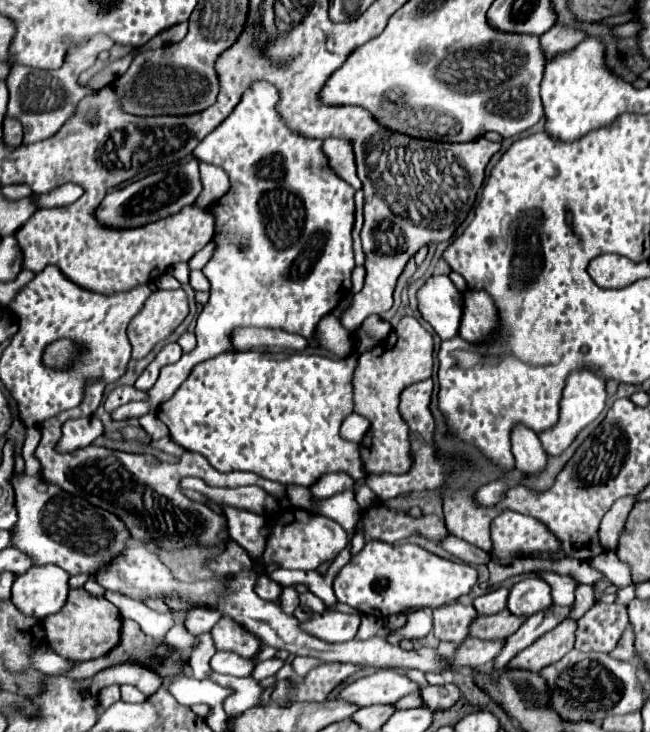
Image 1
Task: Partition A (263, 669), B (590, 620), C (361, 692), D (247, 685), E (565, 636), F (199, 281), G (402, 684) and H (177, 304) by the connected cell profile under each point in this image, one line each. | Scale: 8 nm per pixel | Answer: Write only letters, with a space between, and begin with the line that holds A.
A
B
C G
D
E
F
H

